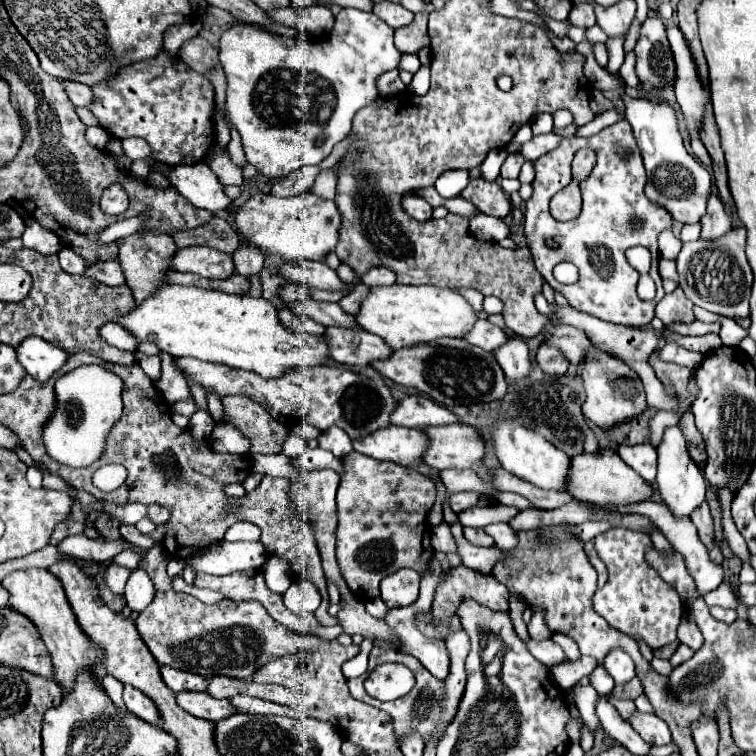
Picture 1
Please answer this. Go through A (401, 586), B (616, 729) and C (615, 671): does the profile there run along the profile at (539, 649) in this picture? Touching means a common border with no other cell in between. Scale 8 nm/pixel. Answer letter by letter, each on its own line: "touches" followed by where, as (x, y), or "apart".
A: apart
B: apart
C: apart

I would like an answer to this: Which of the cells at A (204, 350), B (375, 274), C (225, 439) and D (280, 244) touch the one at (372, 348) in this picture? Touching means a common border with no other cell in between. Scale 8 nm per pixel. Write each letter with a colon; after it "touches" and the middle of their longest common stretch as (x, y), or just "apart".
A: touches (328, 344)
B: apart
C: apart
D: apart

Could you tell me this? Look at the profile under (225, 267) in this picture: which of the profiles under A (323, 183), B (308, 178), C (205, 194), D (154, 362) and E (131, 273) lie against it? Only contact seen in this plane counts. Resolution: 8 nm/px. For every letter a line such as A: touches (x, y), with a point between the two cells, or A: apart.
A: apart
B: apart
C: apart
D: apart
E: touches (172, 257)

